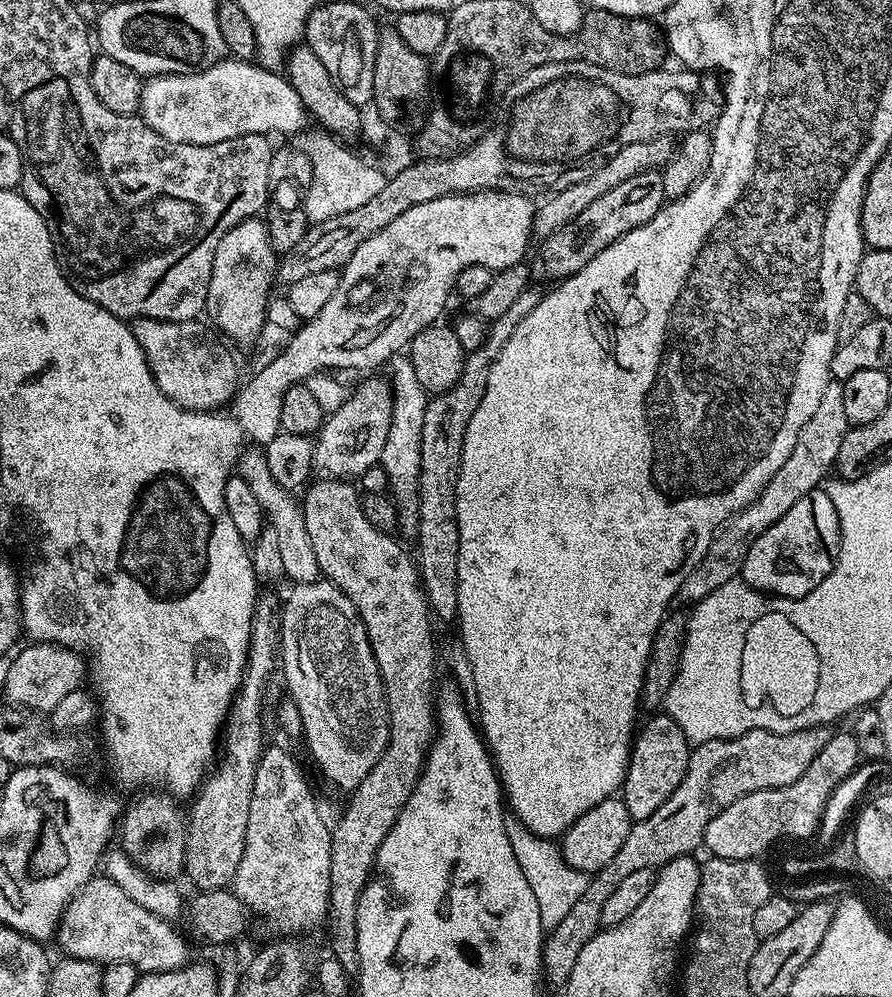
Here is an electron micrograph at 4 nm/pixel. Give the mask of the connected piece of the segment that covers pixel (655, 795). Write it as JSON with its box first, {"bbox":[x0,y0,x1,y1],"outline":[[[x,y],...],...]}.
{"bbox":[622,714,690,821],"outline":[[[652,714],[647,719],[645,724],[643,721],[642,727],[632,741],[632,755],[628,758],[628,769],[622,785],[622,799],[626,810],[630,810],[633,821],[650,818],[650,814],[654,814],[654,810],[658,810],[658,806],[662,806],[662,802],[666,802],[666,798],[670,798],[670,794],[674,794],[674,790],[678,790],[678,782],[682,782],[682,778],[686,774],[690,755],[690,745],[686,734],[682,734],[682,726],[678,726],[678,722],[674,722],[674,718],[670,718],[666,714]]]}

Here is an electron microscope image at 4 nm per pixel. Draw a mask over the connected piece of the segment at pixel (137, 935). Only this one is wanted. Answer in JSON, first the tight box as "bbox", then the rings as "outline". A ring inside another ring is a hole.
{"bbox":[54,874,190,974],"outline":[[[96,874],[79,888],[71,902],[64,908],[60,922],[56,925],[54,940],[55,943],[60,943],[61,953],[64,956],[95,960],[101,966],[113,962],[130,962],[140,974],[169,972],[184,967],[190,960],[187,942],[172,927],[169,921],[150,914],[150,910],[134,902],[134,898],[130,898],[130,894],[126,894],[126,890],[122,890],[122,886],[115,884],[109,876]]]}

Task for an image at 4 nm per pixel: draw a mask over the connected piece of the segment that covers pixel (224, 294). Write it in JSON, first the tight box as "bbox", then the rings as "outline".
{"bbox":[204,219,278,341],"outline":[[[263,219],[242,221],[224,235],[222,242],[218,242],[204,306],[207,315],[216,319],[215,327],[221,333],[224,331],[229,341],[251,341],[262,330],[266,321],[264,311],[268,308],[268,287],[274,284],[277,263],[278,254],[272,249],[268,225]]]}

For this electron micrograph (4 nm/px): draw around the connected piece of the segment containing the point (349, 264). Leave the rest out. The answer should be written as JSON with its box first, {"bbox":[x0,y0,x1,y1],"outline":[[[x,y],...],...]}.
{"bbox":[251,190,534,438],"outline":[[[489,190],[487,192],[461,192],[459,194],[453,194],[451,196],[443,196],[442,198],[434,198],[430,202],[418,202],[418,206],[410,206],[410,210],[402,210],[402,214],[398,214],[398,218],[394,218],[394,222],[390,222],[386,226],[382,226],[382,230],[378,230],[378,234],[374,234],[370,238],[366,238],[366,242],[362,242],[362,246],[358,246],[358,250],[354,250],[354,254],[349,258],[349,260],[344,263],[343,269],[340,272],[340,281],[338,282],[338,290],[334,290],[334,294],[327,300],[326,306],[322,306],[322,310],[318,310],[318,314],[314,314],[314,318],[310,318],[309,320],[303,321],[299,326],[295,329],[292,341],[288,346],[286,346],[286,350],[282,350],[282,354],[280,357],[274,359],[274,362],[270,363],[270,366],[266,366],[264,370],[261,372],[255,373],[251,377],[252,380],[252,432],[256,436],[264,436],[263,438],[271,438],[277,433],[281,431],[280,426],[280,415],[282,414],[282,402],[284,401],[284,395],[286,394],[286,390],[290,390],[296,384],[302,384],[307,381],[308,377],[314,376],[320,373],[323,373],[325,370],[332,370],[328,368],[376,368],[379,364],[387,365],[389,361],[393,359],[397,354],[403,353],[405,349],[407,349],[408,345],[411,344],[412,339],[415,338],[416,335],[421,332],[423,328],[428,328],[432,324],[437,323],[441,319],[440,316],[444,312],[444,307],[448,304],[448,295],[451,297],[453,295],[454,289],[456,287],[456,279],[458,278],[458,274],[462,274],[462,270],[466,270],[466,266],[486,266],[487,268],[491,268],[493,270],[499,270],[502,268],[509,268],[510,266],[514,266],[515,264],[521,263],[525,259],[524,251],[528,248],[528,239],[533,239],[534,233],[532,231],[532,218],[534,215],[534,204],[531,204],[530,201],[527,200],[525,193],[520,190]]]}

